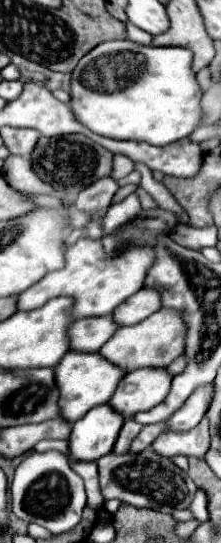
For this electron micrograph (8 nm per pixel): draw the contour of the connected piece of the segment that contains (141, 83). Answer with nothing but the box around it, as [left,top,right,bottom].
[71,39,203,145]

